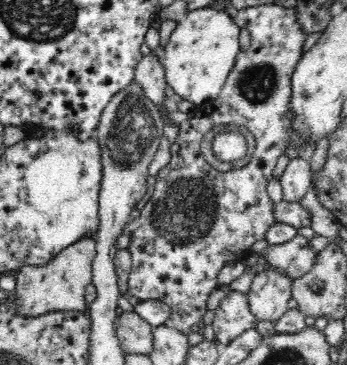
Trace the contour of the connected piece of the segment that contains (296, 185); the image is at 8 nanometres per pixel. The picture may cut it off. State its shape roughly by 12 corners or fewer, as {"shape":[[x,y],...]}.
{"shape":[[293,158],[280,176],[283,201],[299,203],[313,185],[312,167]]}

